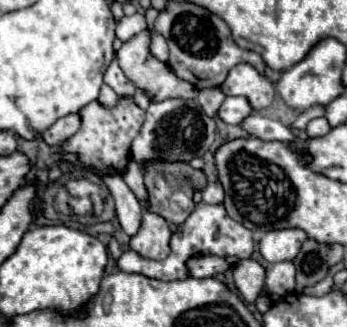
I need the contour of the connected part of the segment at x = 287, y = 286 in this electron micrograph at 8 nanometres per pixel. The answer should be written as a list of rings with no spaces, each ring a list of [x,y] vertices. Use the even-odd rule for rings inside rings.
[[[277,262],[267,268],[267,280],[265,280],[267,292],[277,296],[287,296],[295,288],[295,266],[291,262]]]

